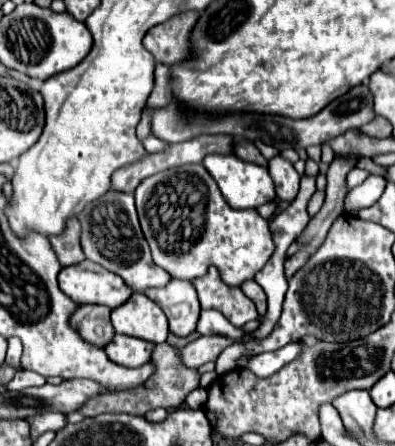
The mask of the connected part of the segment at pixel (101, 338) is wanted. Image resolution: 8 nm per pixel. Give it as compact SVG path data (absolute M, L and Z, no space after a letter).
M79 305L71 317L71 325L87 343L105 347L115 335L109 313L111 309L105 305Z

